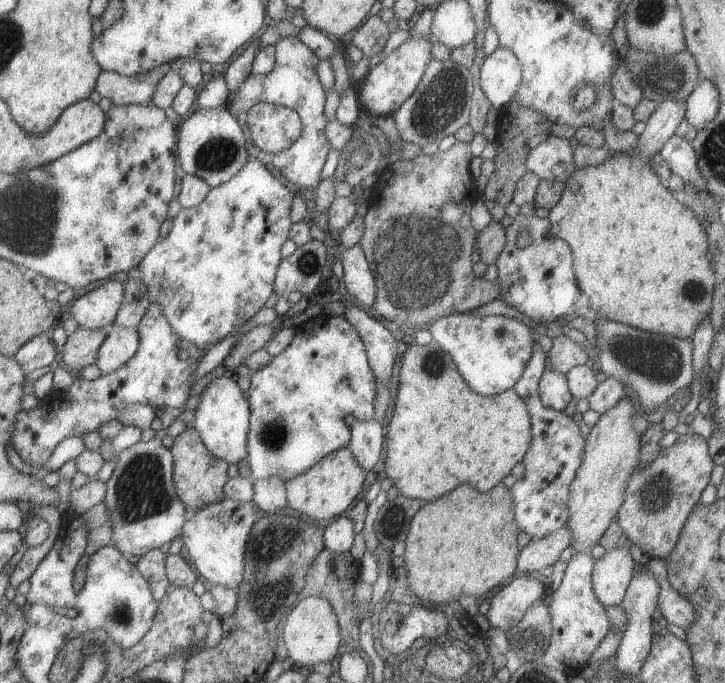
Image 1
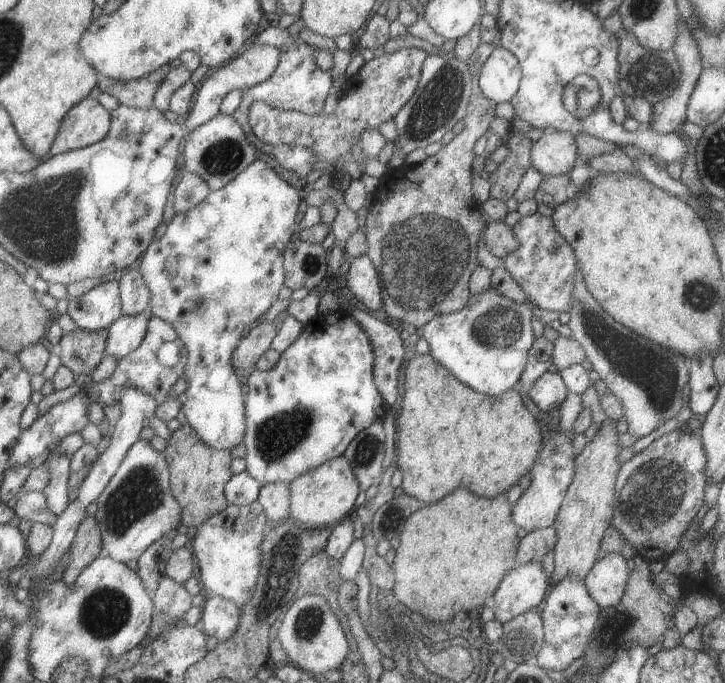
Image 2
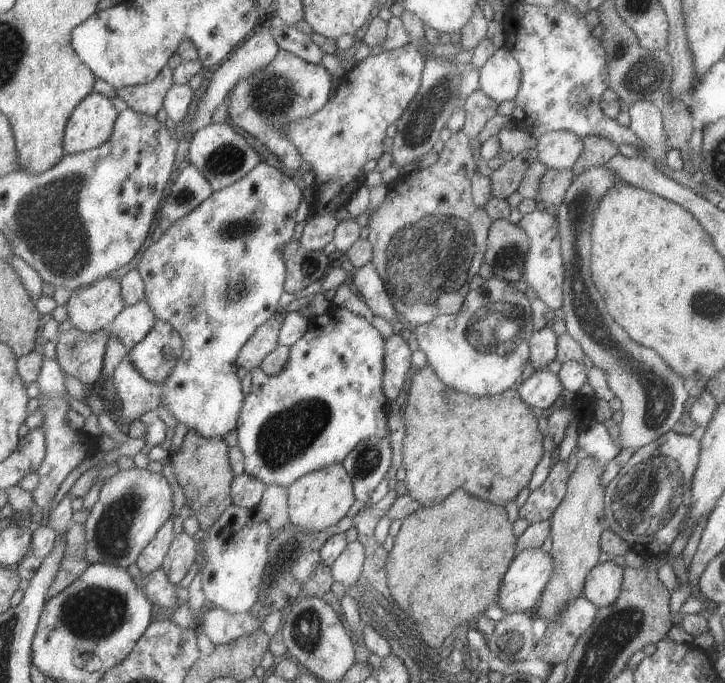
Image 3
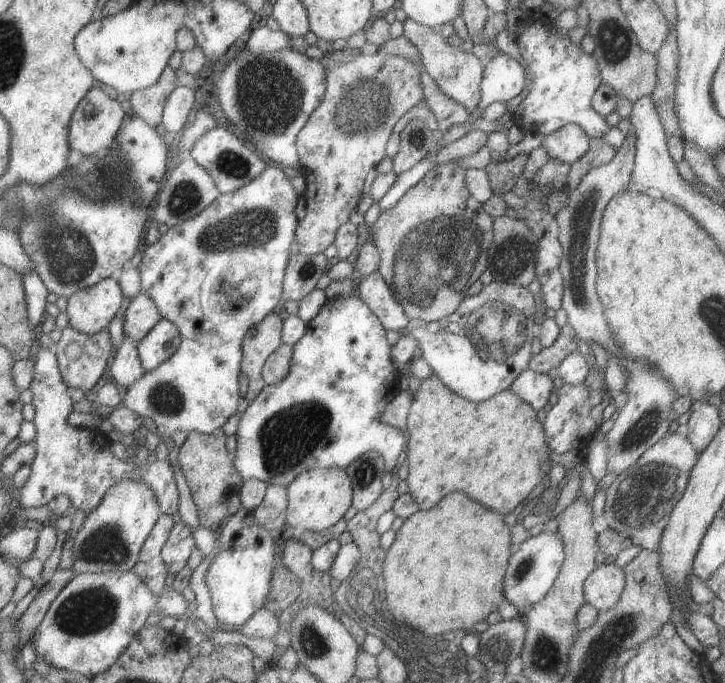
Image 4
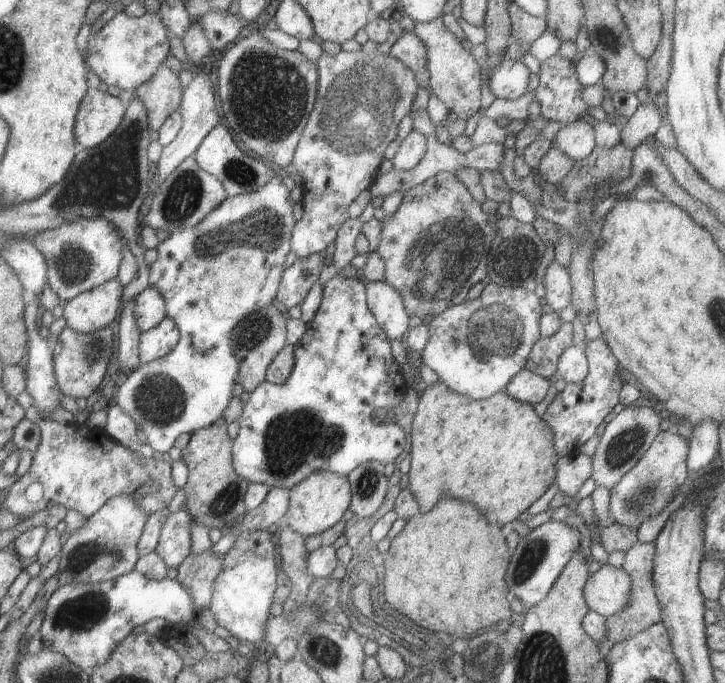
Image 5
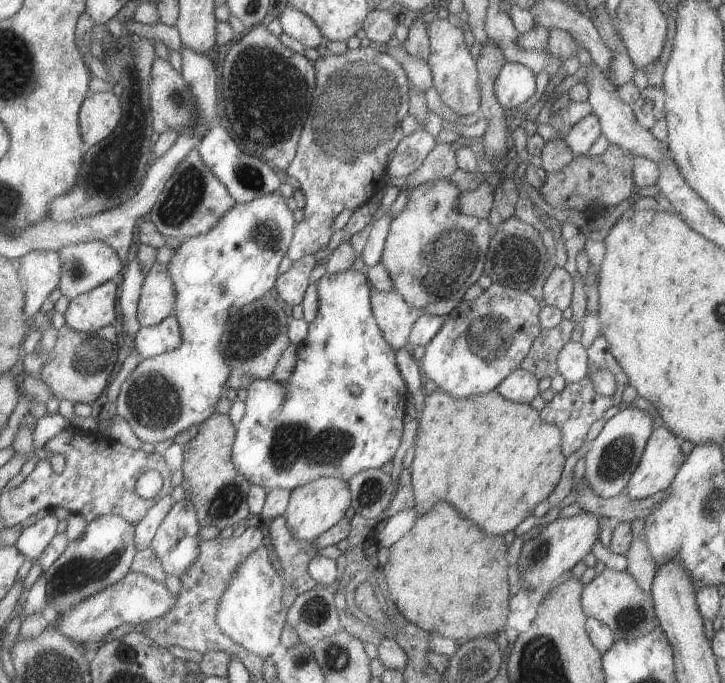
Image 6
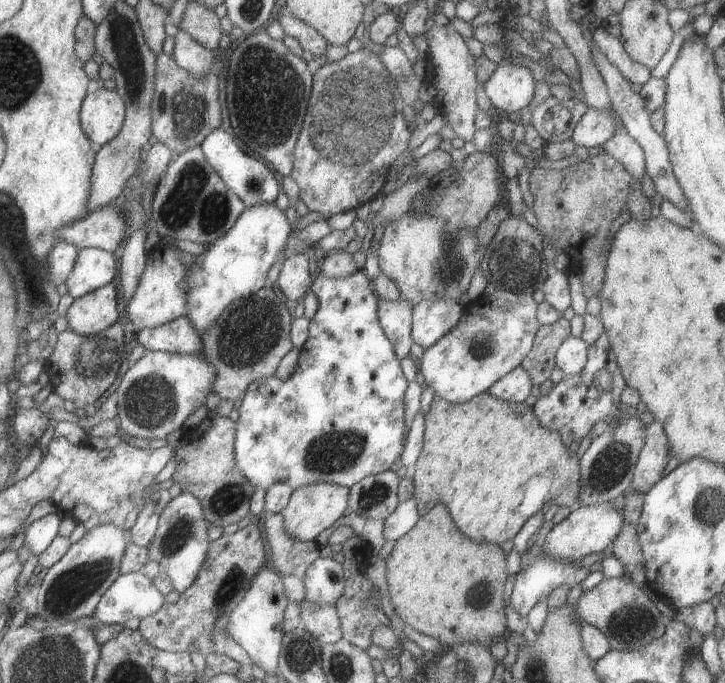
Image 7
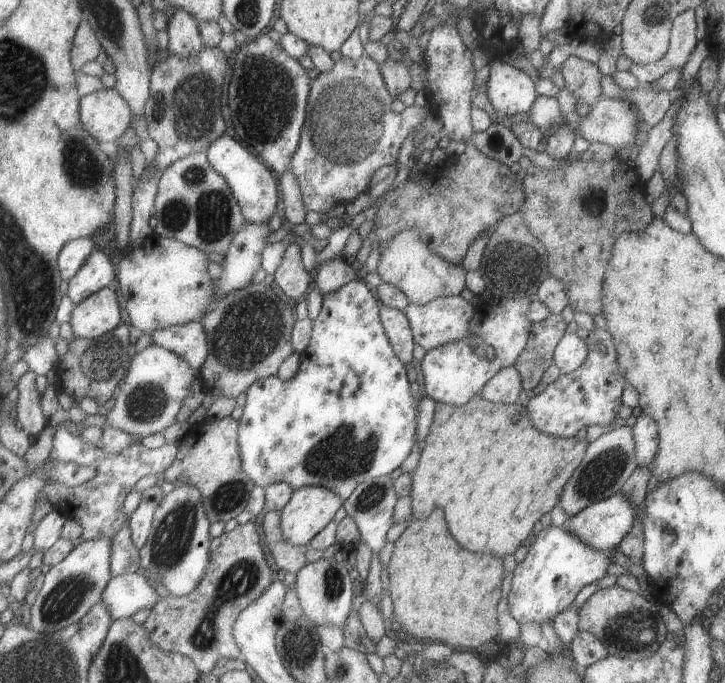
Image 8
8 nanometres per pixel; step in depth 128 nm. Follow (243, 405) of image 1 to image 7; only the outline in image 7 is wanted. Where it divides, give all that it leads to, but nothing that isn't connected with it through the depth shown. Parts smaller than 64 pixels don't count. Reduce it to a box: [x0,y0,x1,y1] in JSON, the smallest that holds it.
[116,202,294,438]

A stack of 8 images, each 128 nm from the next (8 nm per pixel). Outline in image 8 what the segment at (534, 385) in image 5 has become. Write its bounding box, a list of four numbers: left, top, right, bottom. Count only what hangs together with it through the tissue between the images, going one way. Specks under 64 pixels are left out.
[481,366,522,405]

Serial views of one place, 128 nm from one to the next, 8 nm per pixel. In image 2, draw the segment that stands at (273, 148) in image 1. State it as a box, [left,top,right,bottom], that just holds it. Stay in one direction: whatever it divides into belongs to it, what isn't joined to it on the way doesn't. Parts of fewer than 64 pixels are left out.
[250,48,429,160]

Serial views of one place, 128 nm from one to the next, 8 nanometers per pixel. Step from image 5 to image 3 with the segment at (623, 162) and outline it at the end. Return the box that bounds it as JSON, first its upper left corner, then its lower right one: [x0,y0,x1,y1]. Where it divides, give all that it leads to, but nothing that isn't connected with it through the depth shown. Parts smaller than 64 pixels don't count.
[572,137,618,175]

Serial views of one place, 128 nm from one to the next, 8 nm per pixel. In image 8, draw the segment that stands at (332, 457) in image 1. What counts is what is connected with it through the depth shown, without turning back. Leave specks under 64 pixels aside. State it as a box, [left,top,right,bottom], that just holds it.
[281,486,344,546]

